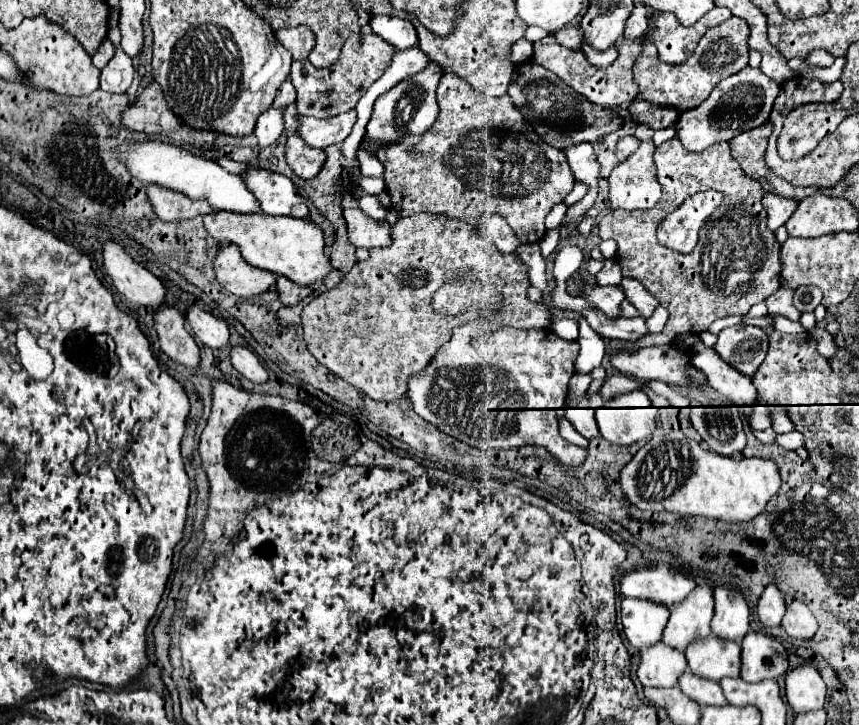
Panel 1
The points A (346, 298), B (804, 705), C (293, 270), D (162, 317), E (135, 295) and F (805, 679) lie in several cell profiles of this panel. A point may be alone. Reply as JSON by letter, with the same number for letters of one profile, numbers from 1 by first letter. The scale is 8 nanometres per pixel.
{"A":1,"B":2,"C":3,"D":4,"E":5,"F":2}

